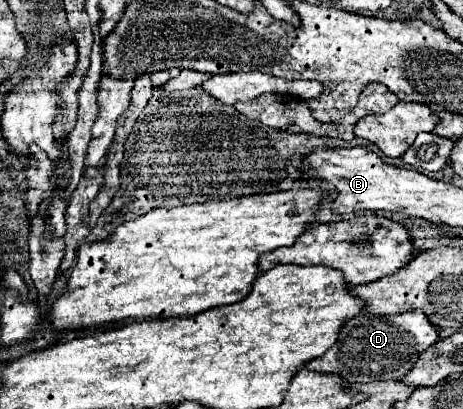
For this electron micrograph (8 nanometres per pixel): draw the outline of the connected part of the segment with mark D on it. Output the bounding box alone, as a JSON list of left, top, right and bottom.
[307,310,439,382]

